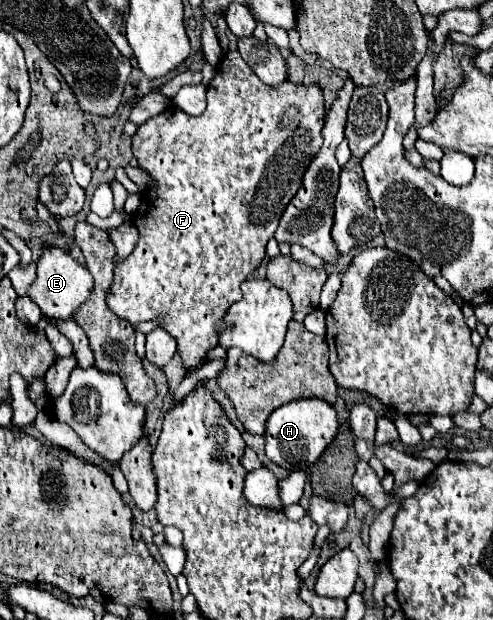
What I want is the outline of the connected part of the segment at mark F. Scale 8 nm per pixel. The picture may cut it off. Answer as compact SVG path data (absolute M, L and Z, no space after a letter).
M234 50L234 52L226 52L216 68L216 76L208 86L208 108L204 110L204 114L188 116L186 112L180 112L180 110L176 112L176 106L170 106L162 114L158 114L158 116L146 120L142 126L138 126L138 132L132 136L132 152L138 158L140 168L146 170L148 176L156 182L156 188L148 188L142 192L140 208L130 216L130 222L138 228L138 242L136 242L136 248L132 250L132 254L126 256L124 260L118 260L118 264L114 266L114 280L112 280L108 296L106 296L106 306L116 316L128 320L130 324L136 324L142 320L158 320L160 328L170 332L170 336L176 340L178 354L182 358L182 366L184 366L186 374L200 368L206 362L208 352L218 346L218 334L222 332L224 316L226 316L228 308L242 298L240 284L262 262L262 258L266 254L266 242L268 242L268 238L274 236L284 208L288 206L290 198L294 198L294 192L298 192L302 176L306 172L306 164L310 164L310 160L318 154L318 148L322 146L322 136L320 136L322 126L324 126L324 100L322 100L322 92L318 92L318 88L314 88L314 86L304 88L290 80L286 80L286 84L280 84L280 86L266 86L248 68L248 64L242 60L240 52Z

